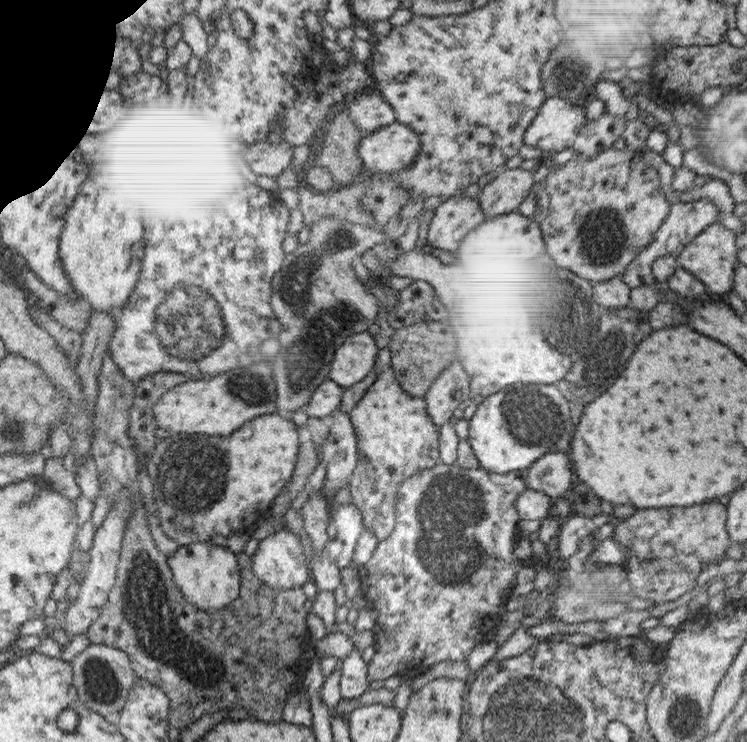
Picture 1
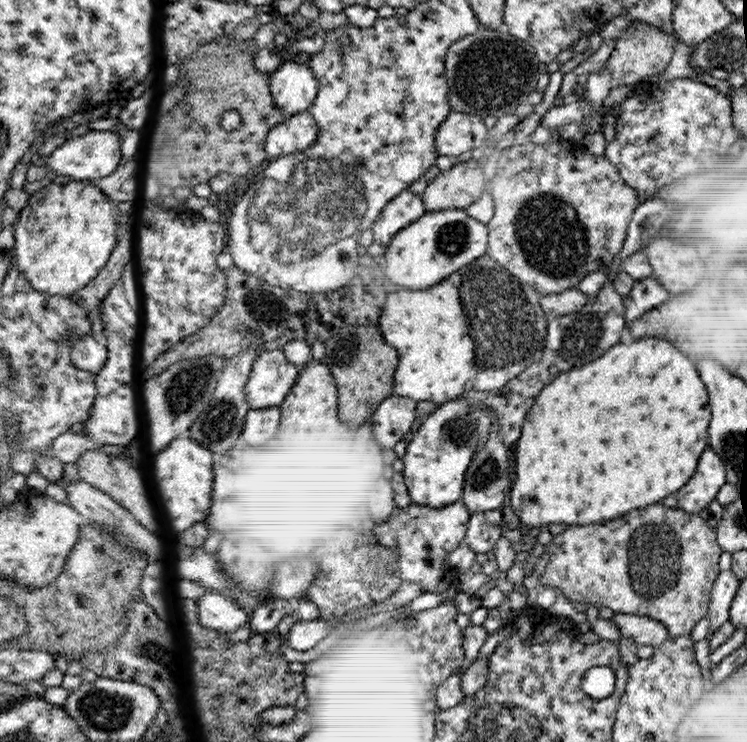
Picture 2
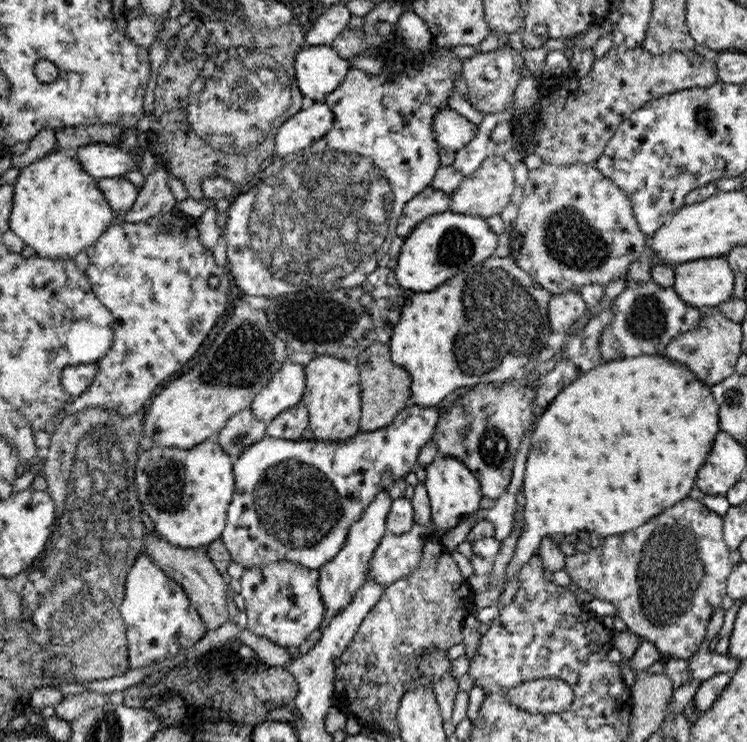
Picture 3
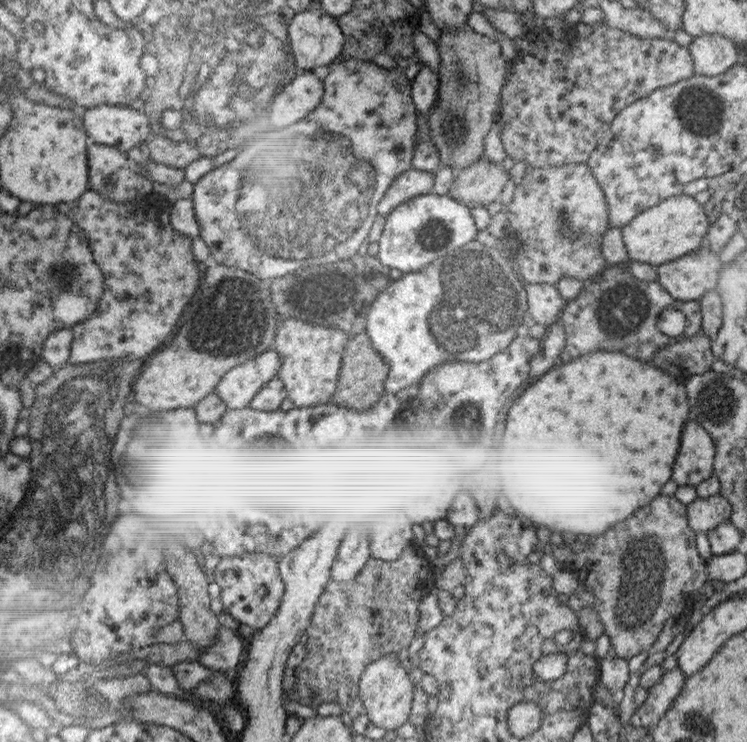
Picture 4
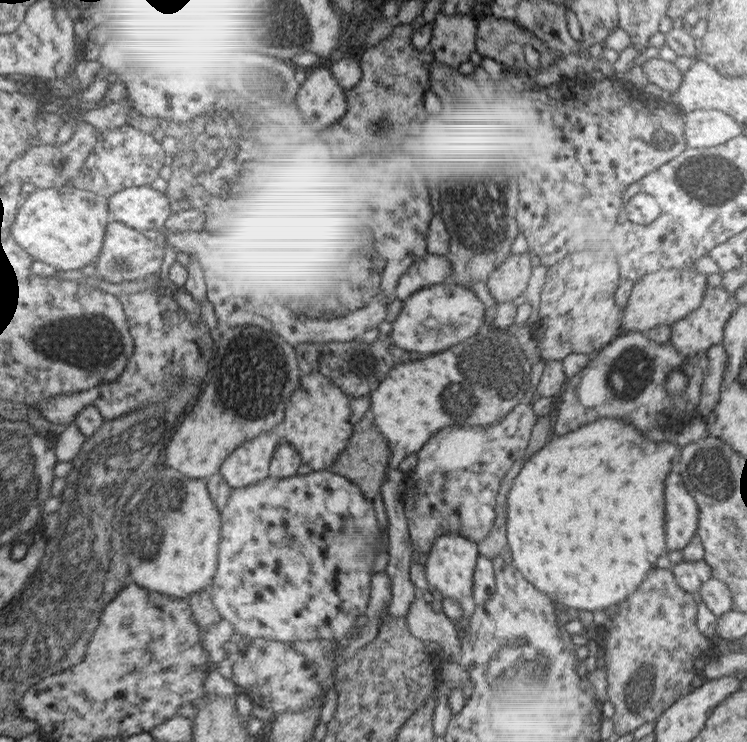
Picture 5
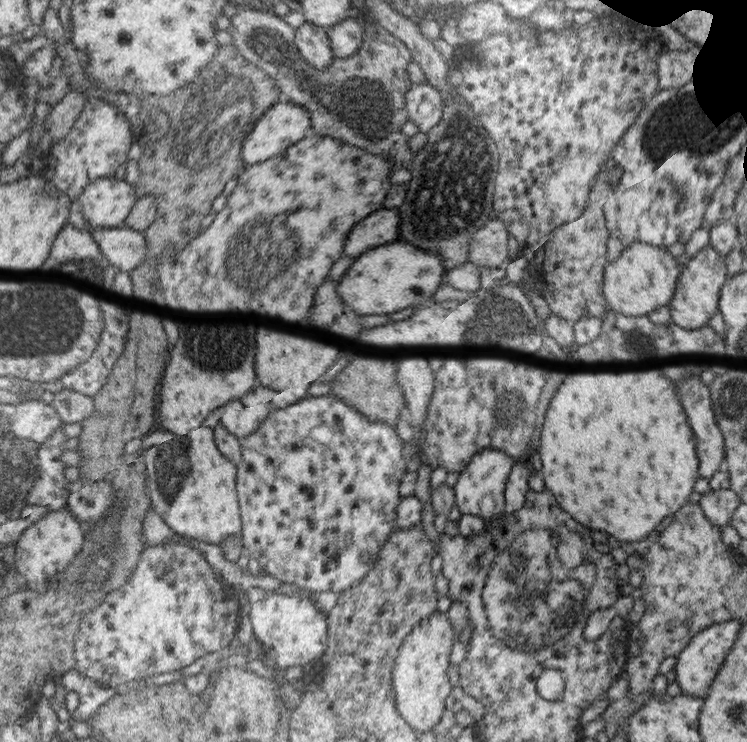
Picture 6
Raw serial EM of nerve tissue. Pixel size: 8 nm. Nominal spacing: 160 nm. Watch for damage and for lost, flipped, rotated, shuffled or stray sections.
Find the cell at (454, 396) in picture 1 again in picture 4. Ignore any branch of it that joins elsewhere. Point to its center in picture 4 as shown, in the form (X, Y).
(260, 693)

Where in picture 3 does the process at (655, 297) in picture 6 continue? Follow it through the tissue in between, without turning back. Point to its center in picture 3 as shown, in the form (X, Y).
(714, 227)

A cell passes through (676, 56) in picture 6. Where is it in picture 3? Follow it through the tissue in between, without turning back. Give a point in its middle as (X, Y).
(733, 68)

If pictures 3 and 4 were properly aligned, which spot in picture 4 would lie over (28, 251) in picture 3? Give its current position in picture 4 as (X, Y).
(18, 212)

